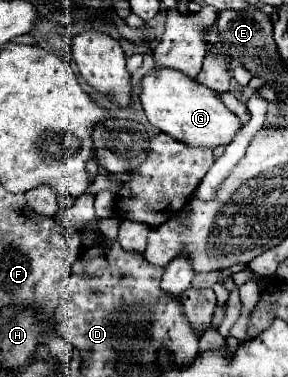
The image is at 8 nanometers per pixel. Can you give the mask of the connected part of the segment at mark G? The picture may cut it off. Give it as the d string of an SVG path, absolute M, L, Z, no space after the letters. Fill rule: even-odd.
M173 69L151 71L141 83L139 97L149 123L189 147L215 149L219 145L229 145L233 137L239 133L239 129L243 127L237 115L231 113L223 105L223 101L217 95L213 95L213 91L181 75L181 71L173 71Z

